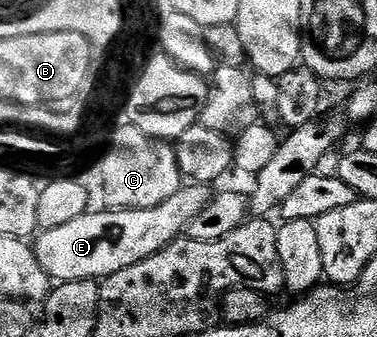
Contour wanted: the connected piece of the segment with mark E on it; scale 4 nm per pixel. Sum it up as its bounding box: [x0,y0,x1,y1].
[33,185,213,284]

